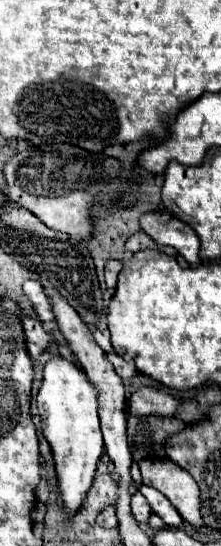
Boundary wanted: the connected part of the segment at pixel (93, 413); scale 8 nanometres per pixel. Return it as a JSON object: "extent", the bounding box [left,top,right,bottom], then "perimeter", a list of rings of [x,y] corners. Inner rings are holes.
{"extent":[37,357,103,517],"perimeter":[[[55,357],[45,365],[43,385],[37,395],[37,407],[43,423],[43,437],[47,439],[53,453],[59,495],[63,499],[67,517],[73,517],[93,485],[95,469],[103,455],[97,389],[89,383],[83,369],[79,369],[71,361],[65,361],[63,357]]]}

